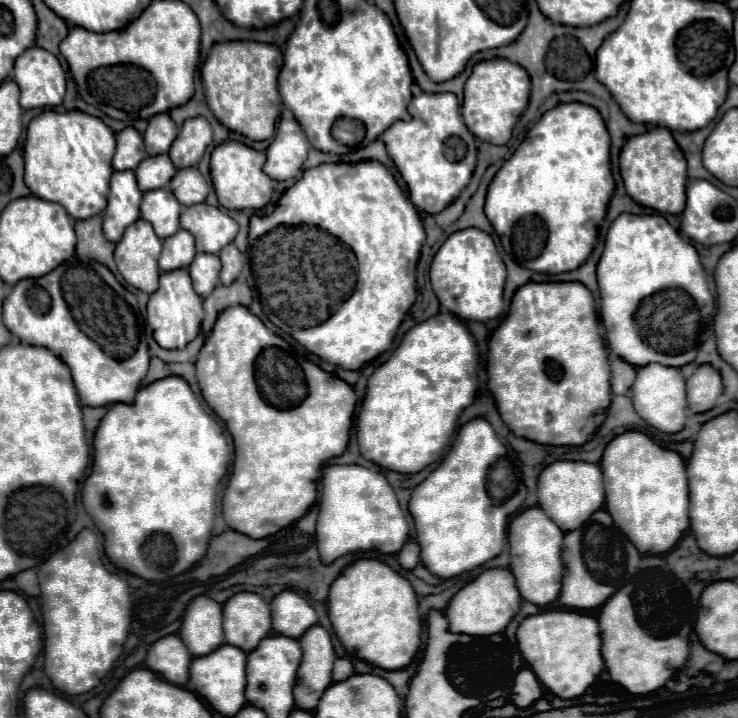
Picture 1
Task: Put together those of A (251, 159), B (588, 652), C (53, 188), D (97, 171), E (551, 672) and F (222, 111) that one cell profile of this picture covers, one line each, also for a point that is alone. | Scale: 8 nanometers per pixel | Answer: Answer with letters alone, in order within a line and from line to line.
A
B E
C D
F

